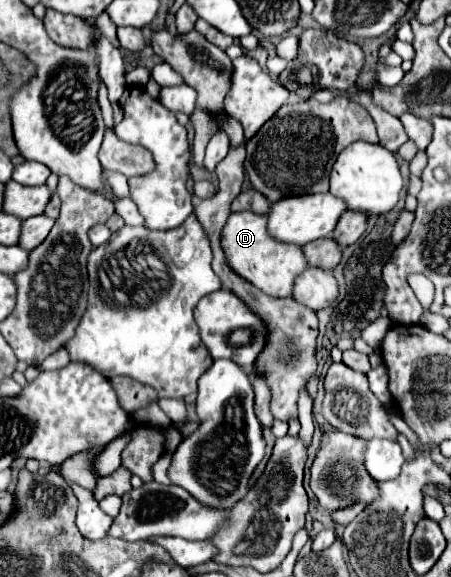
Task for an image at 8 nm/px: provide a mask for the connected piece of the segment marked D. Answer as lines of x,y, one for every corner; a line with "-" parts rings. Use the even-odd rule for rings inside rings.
233,212
227,224
223,226
221,246
225,250
227,264
231,264
231,270
237,276
241,276
243,280
251,282
261,292
275,298
291,296
295,276
303,272
303,268
307,268
307,260
301,248
295,244
283,244
267,236
265,216
255,216
255,212

